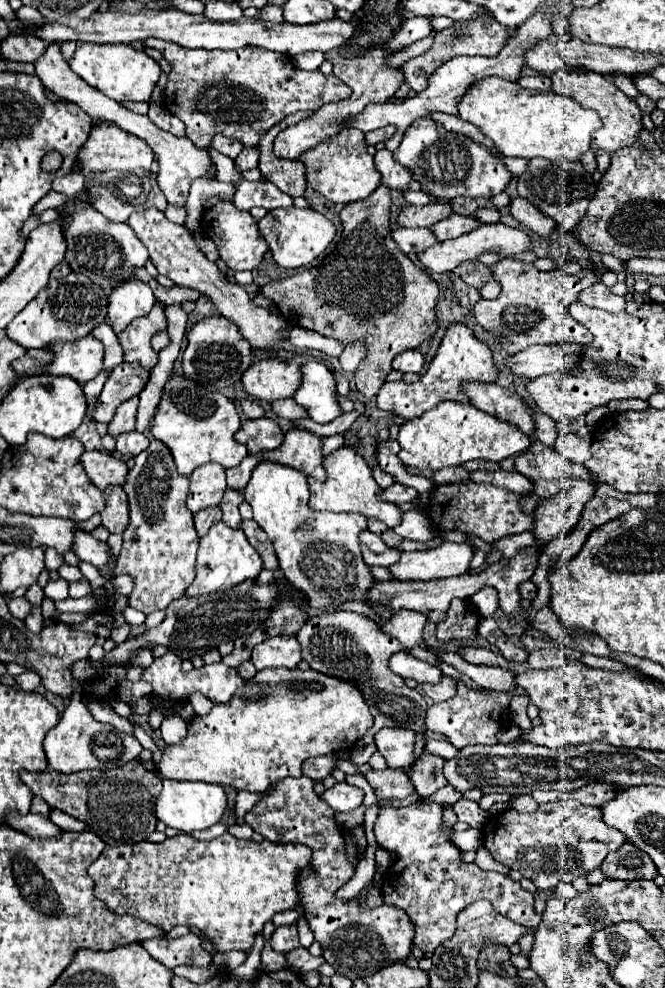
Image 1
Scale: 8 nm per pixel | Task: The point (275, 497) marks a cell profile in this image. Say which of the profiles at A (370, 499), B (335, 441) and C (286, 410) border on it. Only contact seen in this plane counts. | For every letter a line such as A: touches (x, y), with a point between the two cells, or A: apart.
A: touches (328, 510)
B: apart
C: apart

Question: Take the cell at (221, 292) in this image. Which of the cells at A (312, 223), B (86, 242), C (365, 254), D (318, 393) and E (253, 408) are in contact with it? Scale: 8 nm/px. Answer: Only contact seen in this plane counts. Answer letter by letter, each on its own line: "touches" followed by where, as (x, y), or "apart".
A: apart
B: touches (138, 238)
C: touches (284, 319)
D: apart
E: apart

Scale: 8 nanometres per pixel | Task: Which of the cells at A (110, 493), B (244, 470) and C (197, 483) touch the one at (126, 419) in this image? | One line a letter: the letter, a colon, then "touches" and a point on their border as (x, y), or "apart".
A: apart
B: apart
C: apart

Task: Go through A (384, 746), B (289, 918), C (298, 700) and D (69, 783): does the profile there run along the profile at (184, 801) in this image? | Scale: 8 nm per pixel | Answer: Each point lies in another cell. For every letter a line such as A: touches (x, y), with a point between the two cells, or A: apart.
A: apart
B: apart
C: touches (194, 781)
D: touches (155, 801)

